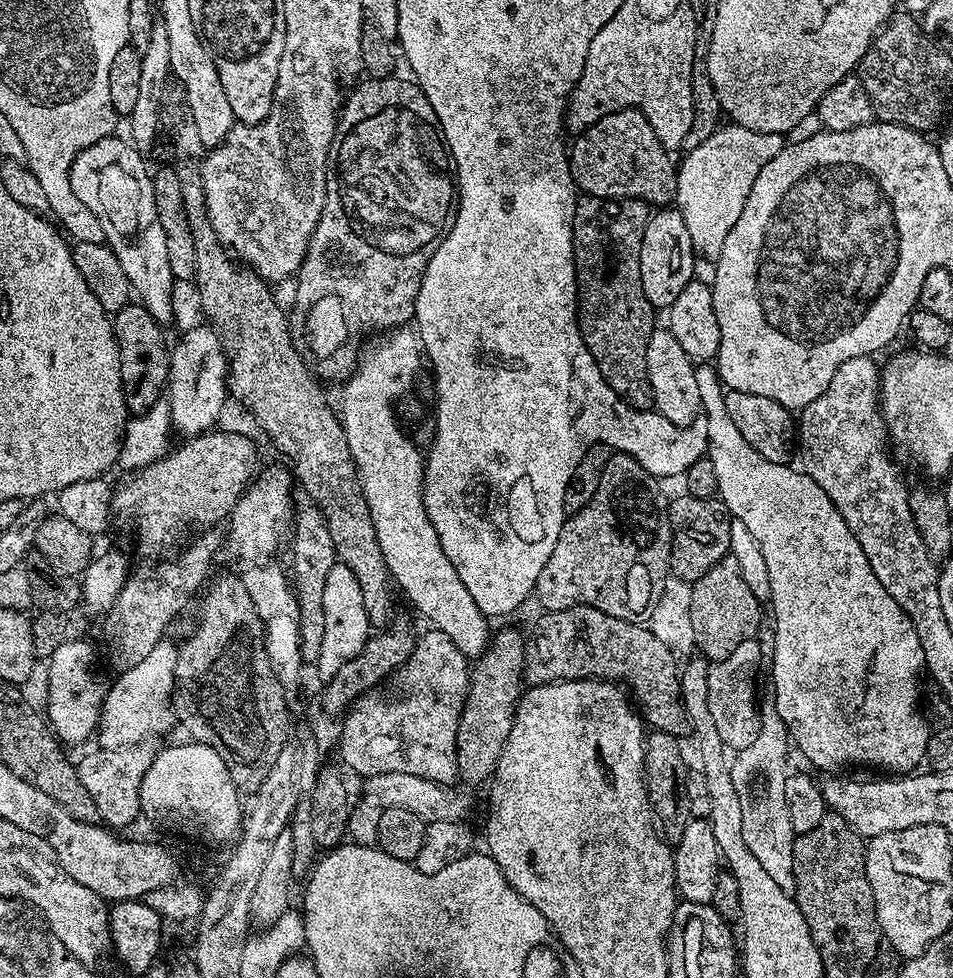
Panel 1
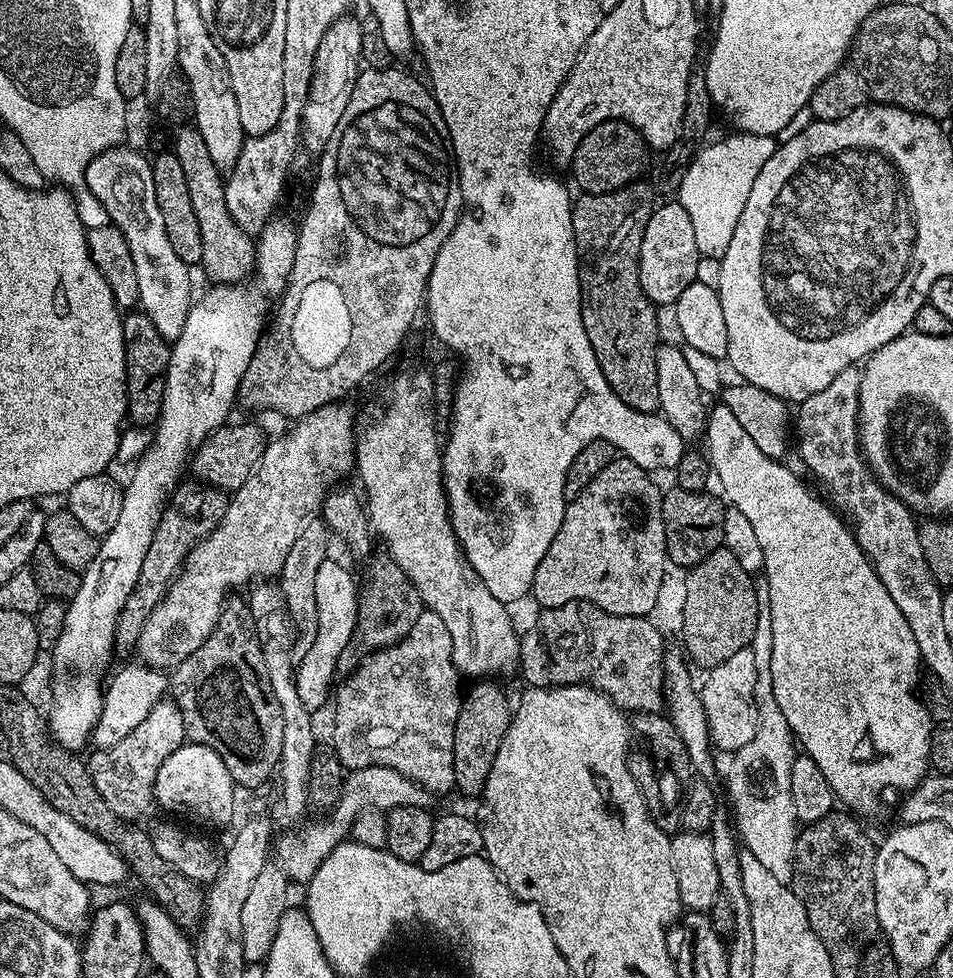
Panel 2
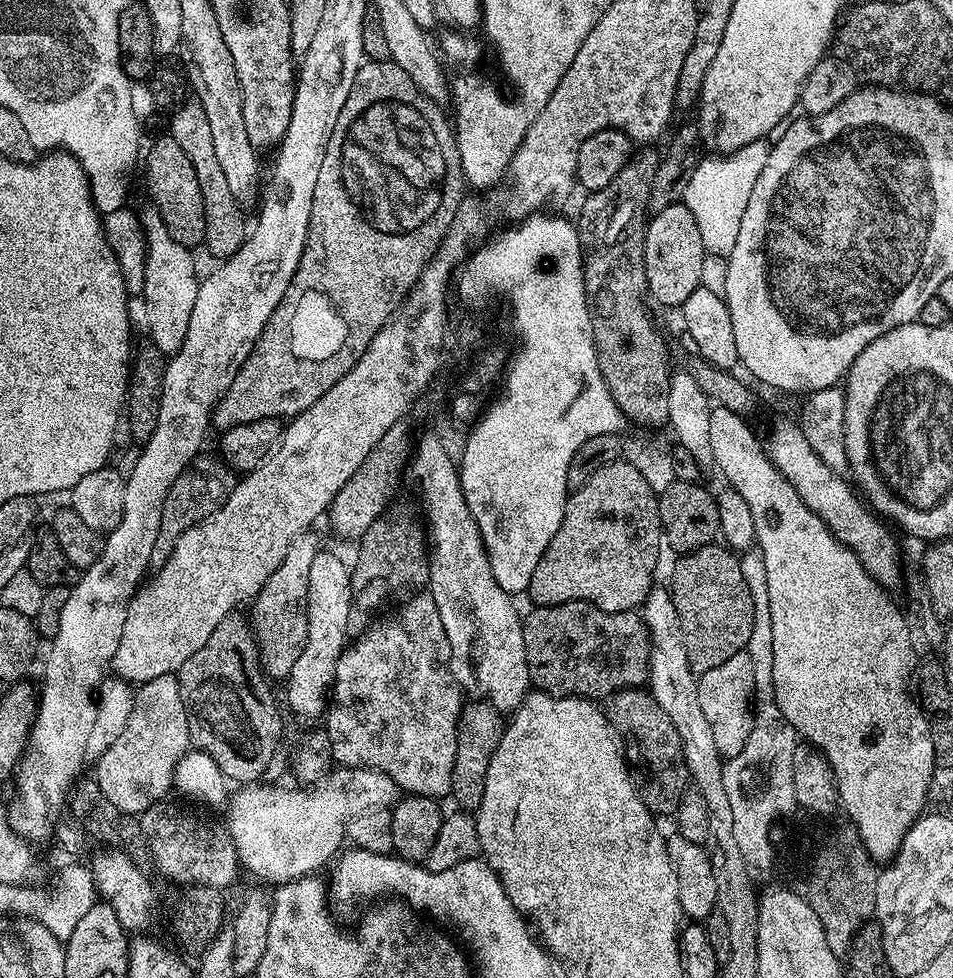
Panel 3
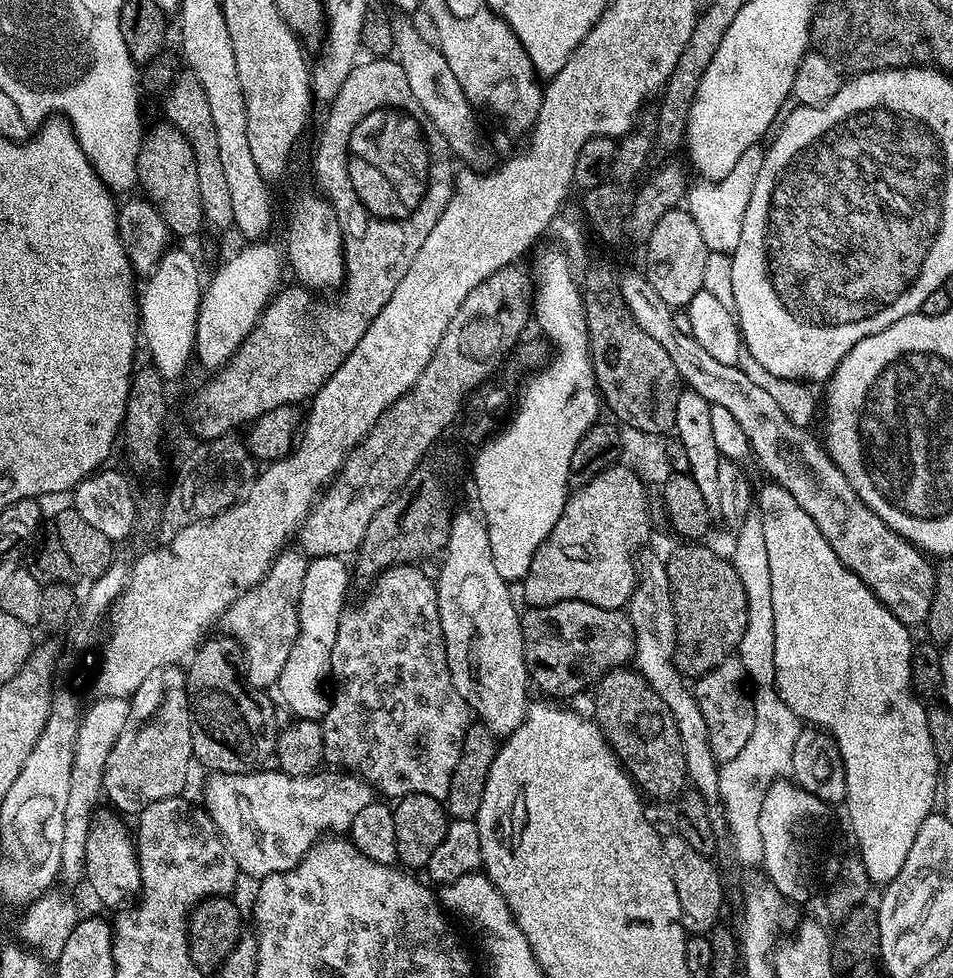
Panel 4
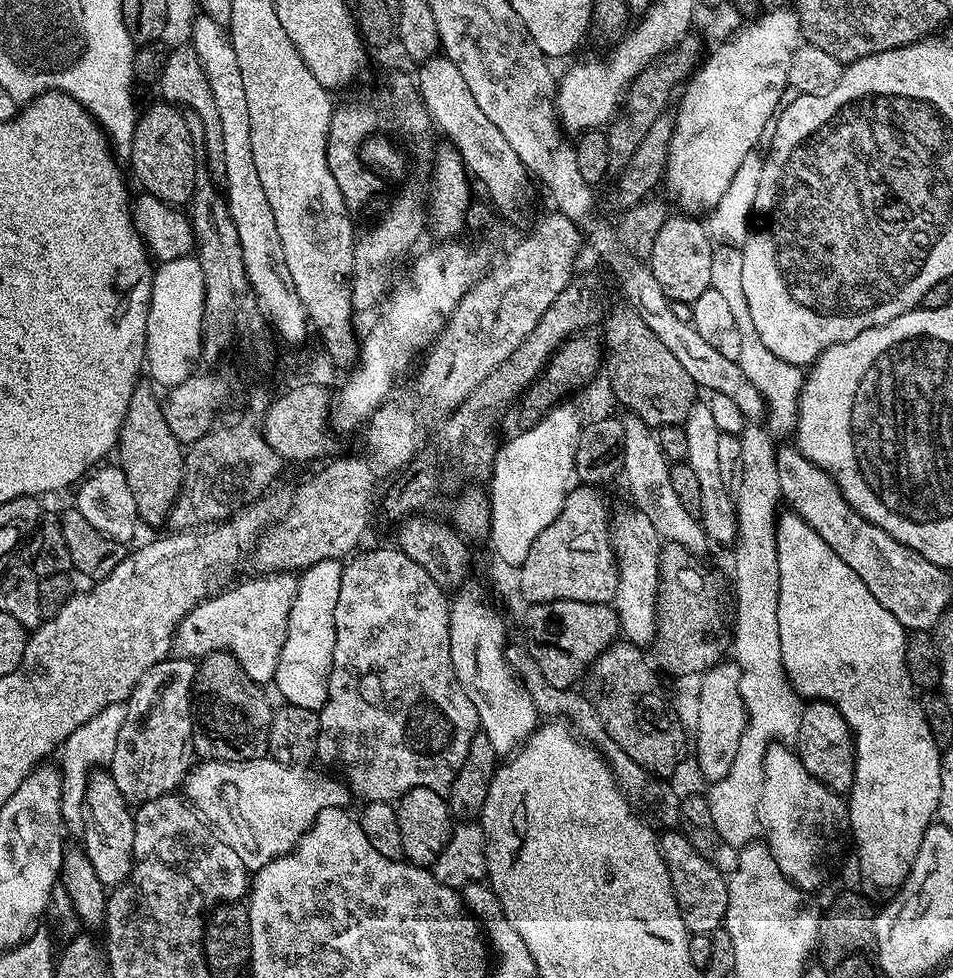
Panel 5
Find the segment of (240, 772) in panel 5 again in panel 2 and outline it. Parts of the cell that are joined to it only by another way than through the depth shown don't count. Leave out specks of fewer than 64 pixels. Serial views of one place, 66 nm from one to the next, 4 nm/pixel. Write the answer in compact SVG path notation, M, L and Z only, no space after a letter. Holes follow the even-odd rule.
M366 766L349 771L343 777L340 784L340 801L336 807L331 809L332 820L316 820L313 824L299 825L300 833L297 836L284 836L275 841L274 856L282 865L289 881L307 882L312 875L322 866L322 862L336 849L336 845L345 839L346 834L351 833L352 823L358 818L358 814L372 809L391 810L393 808L415 808L433 807L433 793L427 792L421 784L406 778L406 774L398 774L398 770L390 770L386 766Z

